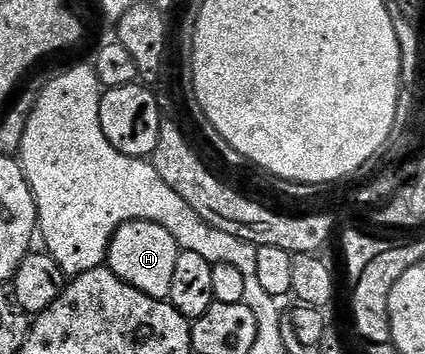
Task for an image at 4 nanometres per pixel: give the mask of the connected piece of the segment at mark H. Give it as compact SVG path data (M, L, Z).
M127 221L112 236L108 244L106 258L107 268L111 269L118 279L122 279L130 287L142 291L155 301L168 301L170 283L174 283L174 267L178 263L181 252L180 244L166 231L166 227L158 227L153 221Z

